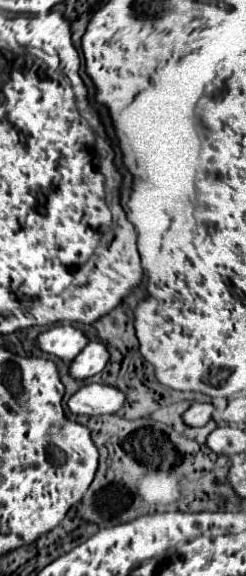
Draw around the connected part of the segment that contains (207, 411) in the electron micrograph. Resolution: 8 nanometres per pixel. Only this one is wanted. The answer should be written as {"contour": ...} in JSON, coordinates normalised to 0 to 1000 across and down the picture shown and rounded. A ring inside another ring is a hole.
{"contour":[[[776,701],[752,715],[744,715],[744,733],[760,736],[760,740],[825,740],[825,736],[841,736],[841,729],[858,726],[858,722],[882,722],[890,719],[890,712],[874,712],[858,701]]]}

